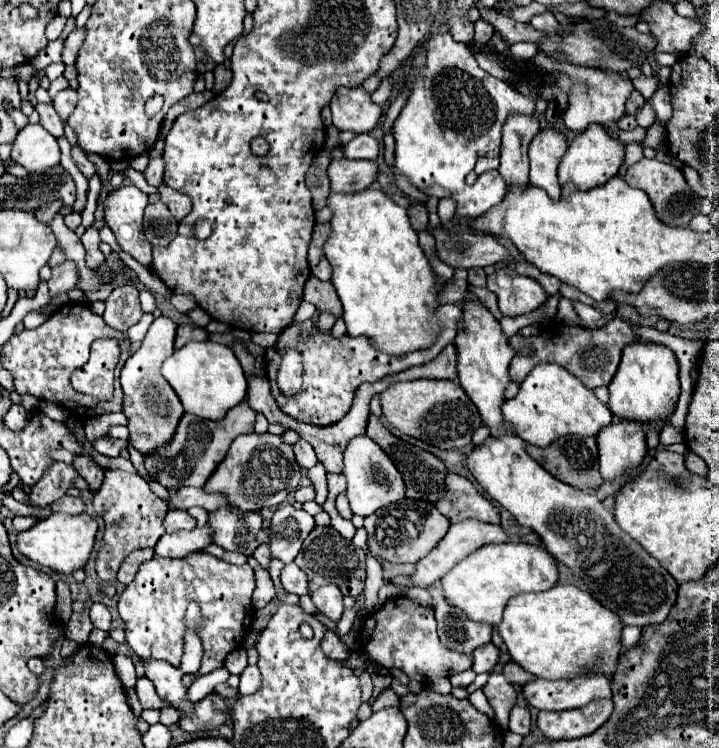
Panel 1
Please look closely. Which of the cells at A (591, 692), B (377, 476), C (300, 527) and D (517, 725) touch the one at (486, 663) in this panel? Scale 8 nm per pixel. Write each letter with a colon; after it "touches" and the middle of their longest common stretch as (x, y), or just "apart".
A: apart
B: apart
C: apart
D: apart

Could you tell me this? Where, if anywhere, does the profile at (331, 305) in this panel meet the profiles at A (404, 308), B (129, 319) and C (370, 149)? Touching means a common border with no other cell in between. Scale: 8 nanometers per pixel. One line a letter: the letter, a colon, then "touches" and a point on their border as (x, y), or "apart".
A: touches (337, 295)
B: apart
C: apart

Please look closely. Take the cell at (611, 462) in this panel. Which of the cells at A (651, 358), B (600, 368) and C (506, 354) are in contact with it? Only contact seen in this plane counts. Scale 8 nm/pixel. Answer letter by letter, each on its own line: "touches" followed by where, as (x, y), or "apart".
A: touches (630, 420)
B: apart
C: apart

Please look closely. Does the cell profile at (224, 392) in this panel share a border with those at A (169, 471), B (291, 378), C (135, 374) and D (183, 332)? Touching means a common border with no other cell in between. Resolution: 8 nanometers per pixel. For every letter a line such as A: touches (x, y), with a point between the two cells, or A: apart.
A: touches (216, 419)
B: apart
C: touches (171, 385)
D: touches (190, 341)

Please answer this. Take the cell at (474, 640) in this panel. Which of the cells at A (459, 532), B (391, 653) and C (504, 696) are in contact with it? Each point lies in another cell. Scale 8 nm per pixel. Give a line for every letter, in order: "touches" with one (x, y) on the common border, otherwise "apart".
A: touches (432, 583)
B: touches (441, 640)
C: apart

